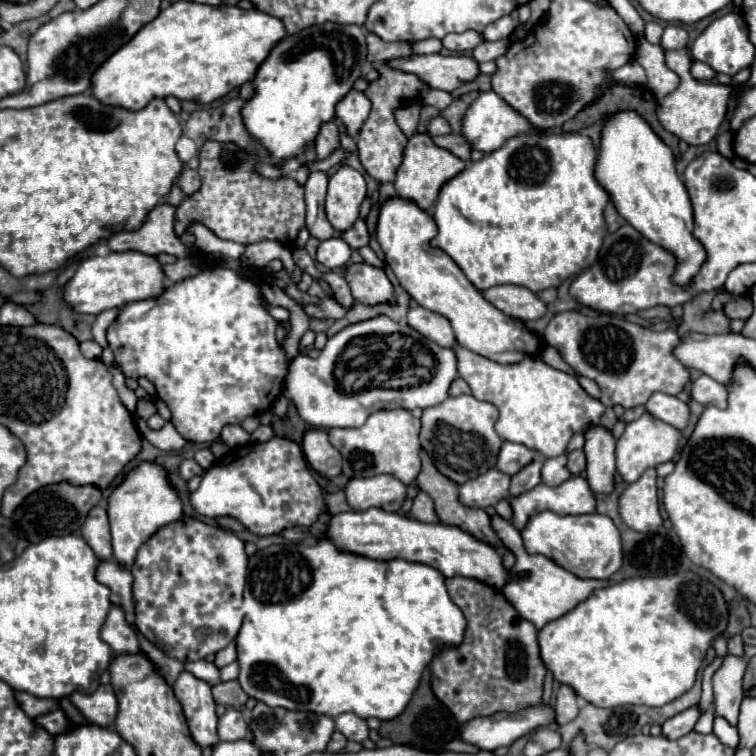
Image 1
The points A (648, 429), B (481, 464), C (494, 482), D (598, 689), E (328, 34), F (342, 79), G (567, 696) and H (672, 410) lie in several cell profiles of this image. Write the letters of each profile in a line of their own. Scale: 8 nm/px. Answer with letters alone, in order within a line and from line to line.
A
B
C
D
E F
G
H

